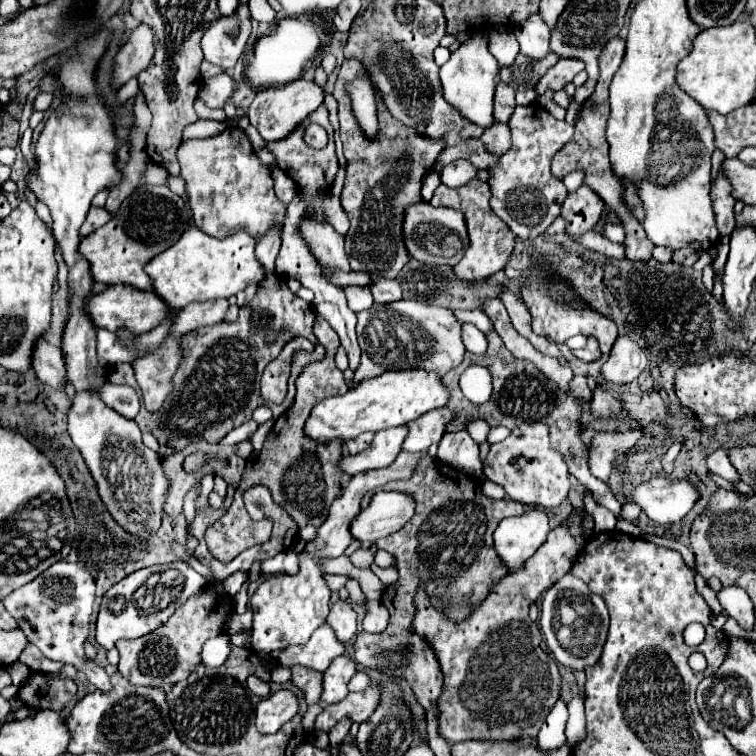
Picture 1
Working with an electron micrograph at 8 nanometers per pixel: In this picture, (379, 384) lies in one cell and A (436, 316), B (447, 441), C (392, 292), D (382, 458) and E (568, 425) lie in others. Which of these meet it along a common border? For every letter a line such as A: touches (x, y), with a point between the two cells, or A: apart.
A: touches (401, 368)
B: apart
C: apart
D: touches (390, 428)
E: touches (448, 390)

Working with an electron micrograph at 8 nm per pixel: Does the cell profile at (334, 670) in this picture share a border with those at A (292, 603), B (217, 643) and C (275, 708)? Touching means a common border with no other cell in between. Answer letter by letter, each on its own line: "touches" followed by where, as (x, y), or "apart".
A: apart
B: apart
C: apart

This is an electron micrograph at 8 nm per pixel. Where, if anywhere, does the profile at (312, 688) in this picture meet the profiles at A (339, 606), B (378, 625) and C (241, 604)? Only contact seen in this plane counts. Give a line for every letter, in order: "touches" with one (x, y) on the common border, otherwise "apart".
A: apart
B: apart
C: apart

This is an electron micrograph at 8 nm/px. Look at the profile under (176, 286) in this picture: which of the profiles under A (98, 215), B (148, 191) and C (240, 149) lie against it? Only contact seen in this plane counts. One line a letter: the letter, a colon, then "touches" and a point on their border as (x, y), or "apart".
A: apart
B: touches (162, 252)
C: touches (227, 236)

